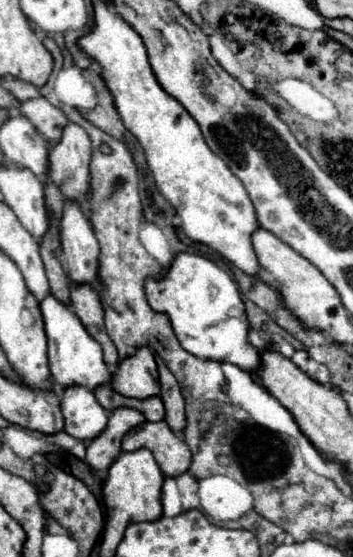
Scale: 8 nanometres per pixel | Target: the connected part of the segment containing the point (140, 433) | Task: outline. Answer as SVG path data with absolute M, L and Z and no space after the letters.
M144 421L124 435L122 451L136 451L140 447L148 447L152 451L166 477L178 477L186 473L192 463L188 445L168 427L166 421Z

